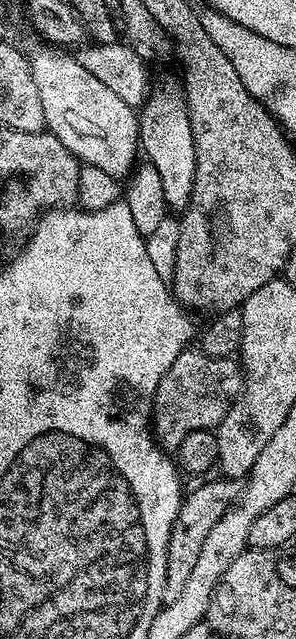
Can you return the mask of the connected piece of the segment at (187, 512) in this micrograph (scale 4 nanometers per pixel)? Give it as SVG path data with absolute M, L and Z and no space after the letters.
M218 476L215 482L202 480L194 491L187 493L182 499L182 507L176 516L176 524L172 524L172 532L168 536L168 554L166 556L166 575L164 576L163 603L176 600L180 592L184 592L184 584L192 573L196 559L200 556L200 548L204 548L204 540L208 540L208 532L216 528L216 524L231 505L238 500L240 486L233 478Z

